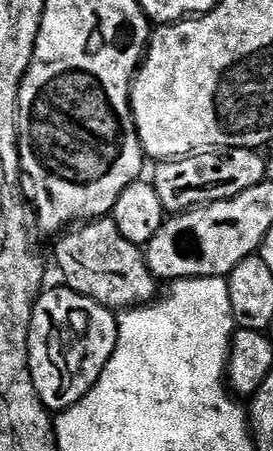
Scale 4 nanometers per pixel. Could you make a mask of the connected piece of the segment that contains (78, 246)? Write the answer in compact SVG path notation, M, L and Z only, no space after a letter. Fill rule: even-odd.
M113 218L95 219L79 227L82 227L79 231L68 232L58 243L58 267L66 278L63 279L65 286L111 309L140 307L143 303L151 302L159 294L159 280L150 272L143 248L137 243L128 241L128 237L124 237L124 233L120 233L118 226L114 224Z

